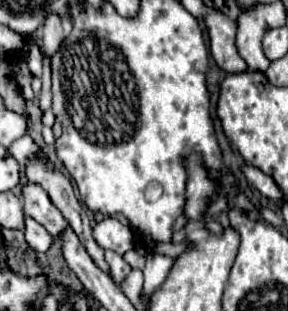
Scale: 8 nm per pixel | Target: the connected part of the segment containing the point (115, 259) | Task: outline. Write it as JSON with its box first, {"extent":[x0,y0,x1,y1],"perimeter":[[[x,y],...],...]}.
{"extent":[105,250,131,284],"perimeter":[[[105,250],[105,260],[107,260],[109,268],[111,268],[111,278],[113,278],[117,284],[121,284],[123,278],[129,274],[131,266],[123,260],[123,256],[119,256],[119,254],[113,252],[113,250]]]}

